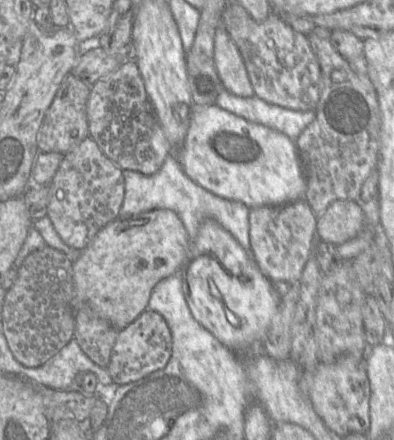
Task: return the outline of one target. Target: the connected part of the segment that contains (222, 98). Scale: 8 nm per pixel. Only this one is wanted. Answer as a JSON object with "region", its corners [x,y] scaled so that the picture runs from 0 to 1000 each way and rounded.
{"region":[[[576,205],[556,214],[546,239],[627,275],[713,300],[744,323],[802,266],[802,250],[739,250],[680,234],[650,216],[607,220]]]}

